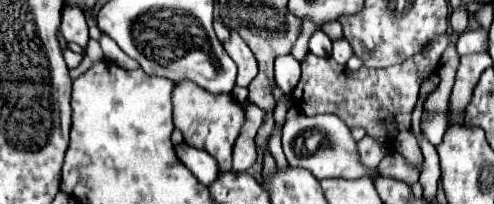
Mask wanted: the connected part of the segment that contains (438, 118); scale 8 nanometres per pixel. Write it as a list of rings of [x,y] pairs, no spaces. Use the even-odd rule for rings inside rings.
[[[423,110],[423,116],[421,116],[421,132],[423,136],[433,144],[441,144],[443,140],[443,134],[447,132],[449,128],[449,112],[437,112],[433,116],[427,114],[427,110]]]

